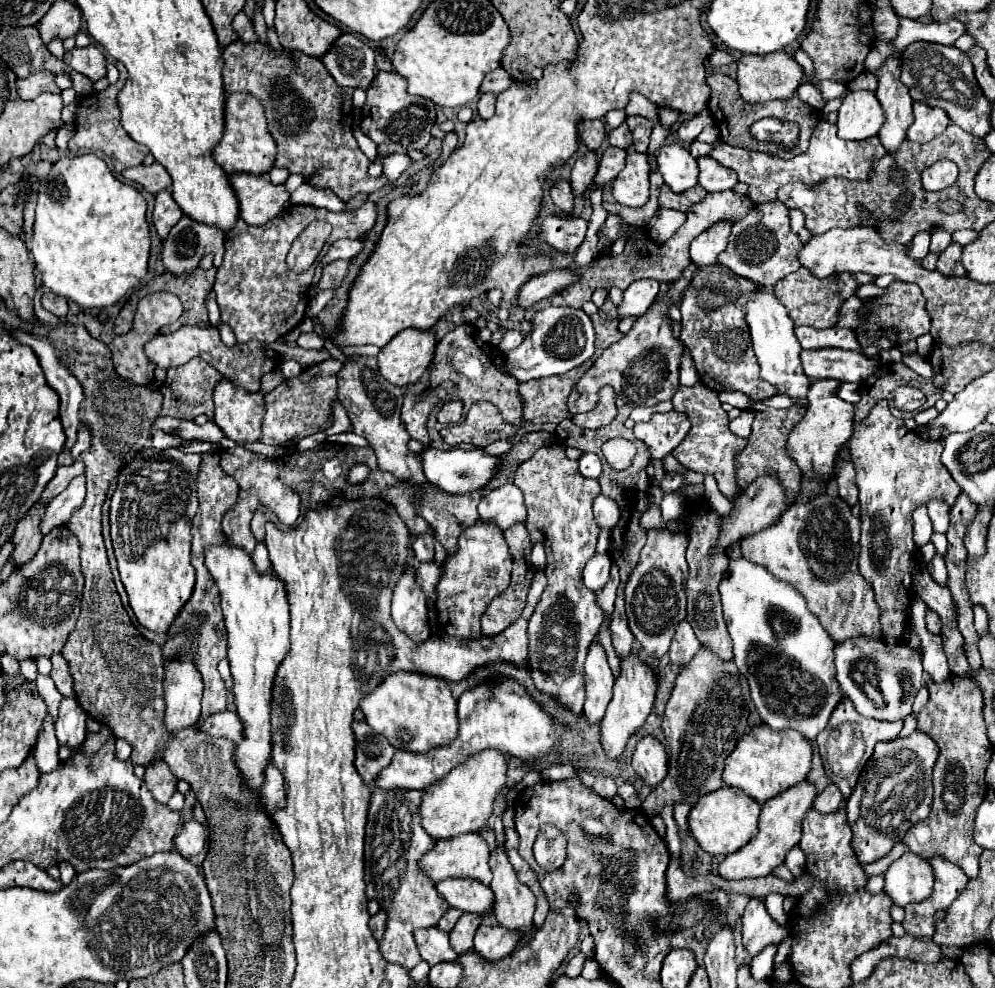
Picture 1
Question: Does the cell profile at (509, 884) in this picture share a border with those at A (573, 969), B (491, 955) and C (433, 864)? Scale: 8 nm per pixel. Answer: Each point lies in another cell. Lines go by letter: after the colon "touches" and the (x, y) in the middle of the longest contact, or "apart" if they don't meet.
A: apart
B: touches (511, 931)
C: touches (490, 868)

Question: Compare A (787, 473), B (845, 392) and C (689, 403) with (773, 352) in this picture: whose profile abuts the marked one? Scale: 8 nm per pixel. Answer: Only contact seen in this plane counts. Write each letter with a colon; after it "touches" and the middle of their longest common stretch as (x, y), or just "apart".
A: touches (799, 406)
B: apart
C: apart

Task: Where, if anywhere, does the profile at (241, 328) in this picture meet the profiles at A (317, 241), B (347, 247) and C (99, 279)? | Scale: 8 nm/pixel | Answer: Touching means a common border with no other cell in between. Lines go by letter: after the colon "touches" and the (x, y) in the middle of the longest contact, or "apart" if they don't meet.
A: touches (298, 236)
B: touches (344, 238)
C: apart

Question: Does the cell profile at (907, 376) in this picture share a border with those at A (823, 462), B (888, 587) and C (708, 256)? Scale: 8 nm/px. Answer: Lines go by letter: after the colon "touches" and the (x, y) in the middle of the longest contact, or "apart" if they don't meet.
A: touches (854, 413)
B: touches (872, 408)
C: apart

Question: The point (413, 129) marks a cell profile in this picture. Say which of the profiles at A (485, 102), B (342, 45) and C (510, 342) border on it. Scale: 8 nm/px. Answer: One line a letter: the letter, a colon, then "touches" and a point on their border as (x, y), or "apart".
A: apart
B: touches (372, 79)
C: apart

